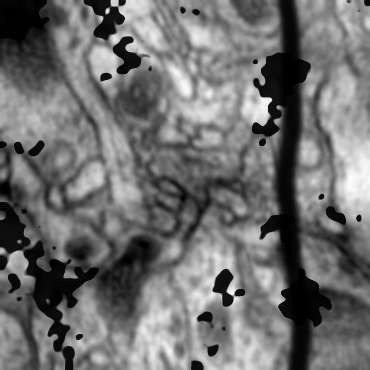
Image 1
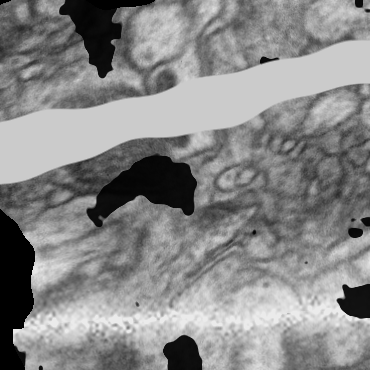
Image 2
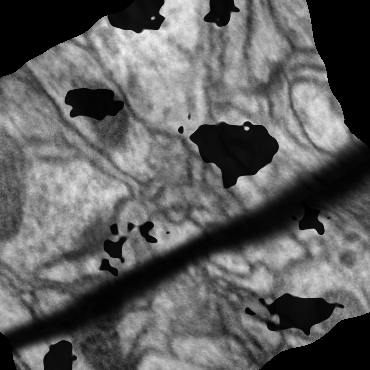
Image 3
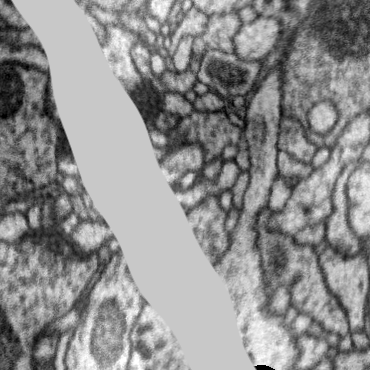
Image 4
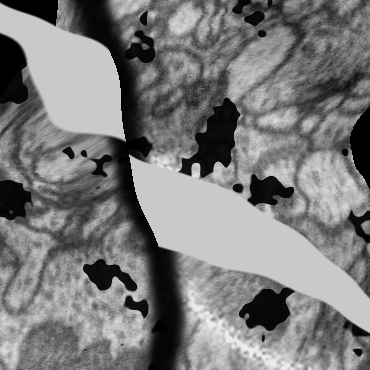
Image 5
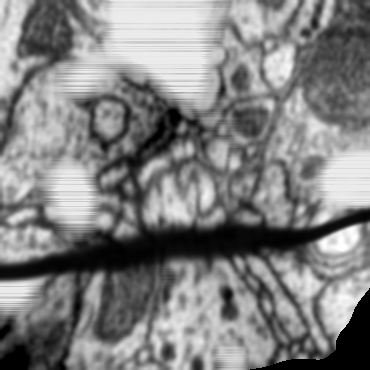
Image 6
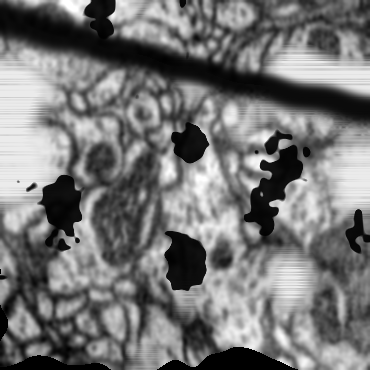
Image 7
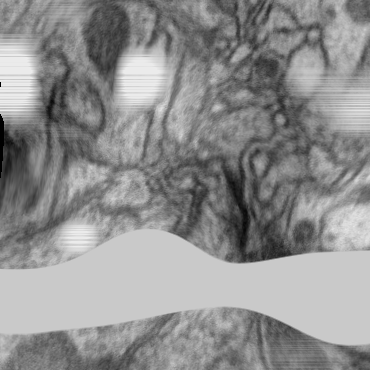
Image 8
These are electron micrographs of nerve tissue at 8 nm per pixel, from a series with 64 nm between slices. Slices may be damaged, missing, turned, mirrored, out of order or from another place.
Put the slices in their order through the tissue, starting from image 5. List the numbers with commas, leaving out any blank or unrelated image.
5, 2, 8, 7, 1, 4, 3, 6

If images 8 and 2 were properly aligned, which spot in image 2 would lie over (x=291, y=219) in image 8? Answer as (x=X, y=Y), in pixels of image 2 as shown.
(x=194, y=150)

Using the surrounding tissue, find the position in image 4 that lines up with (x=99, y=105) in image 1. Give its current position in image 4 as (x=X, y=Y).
(x=270, y=73)

